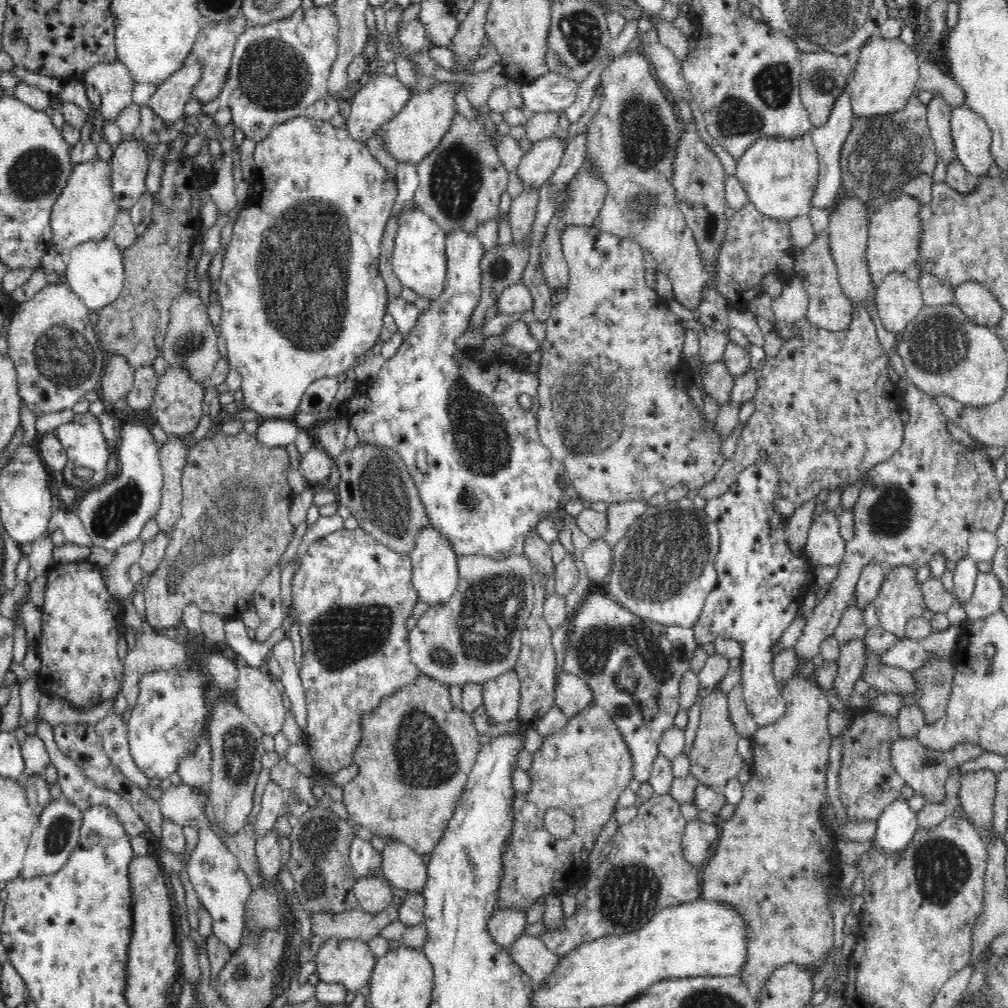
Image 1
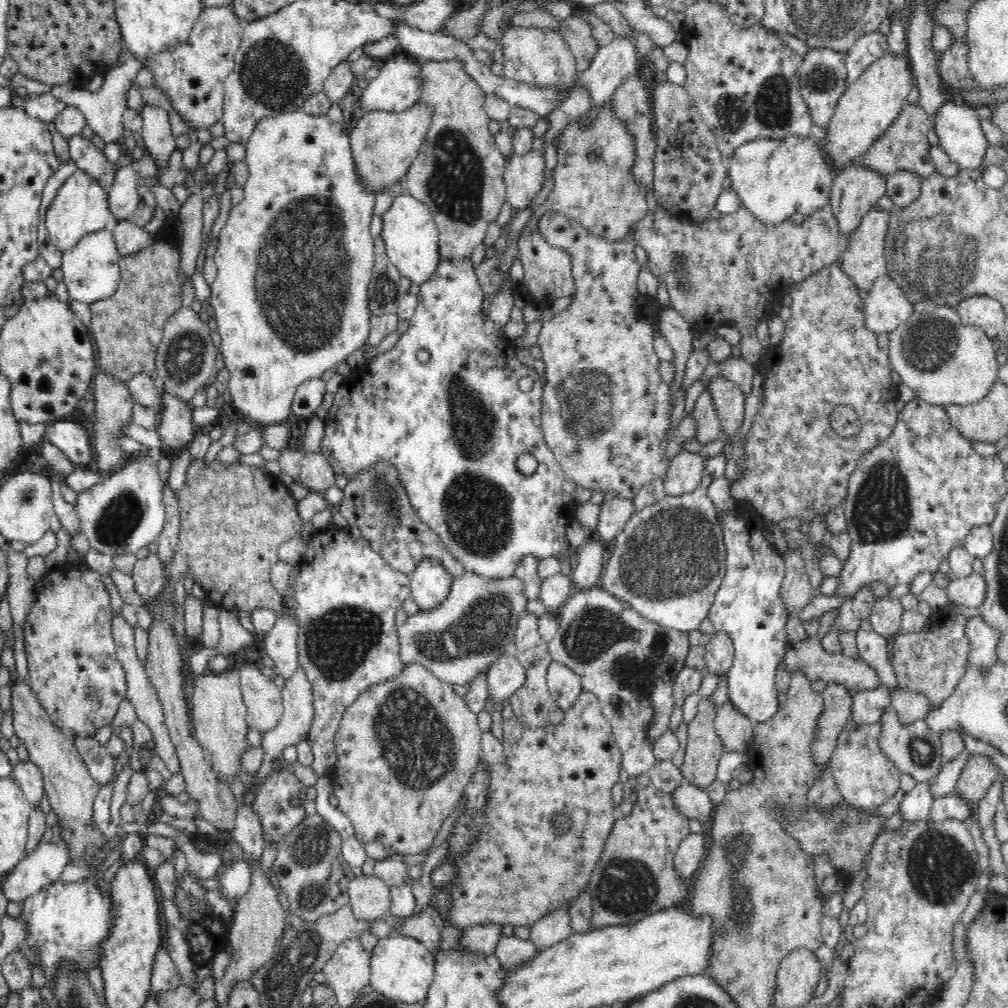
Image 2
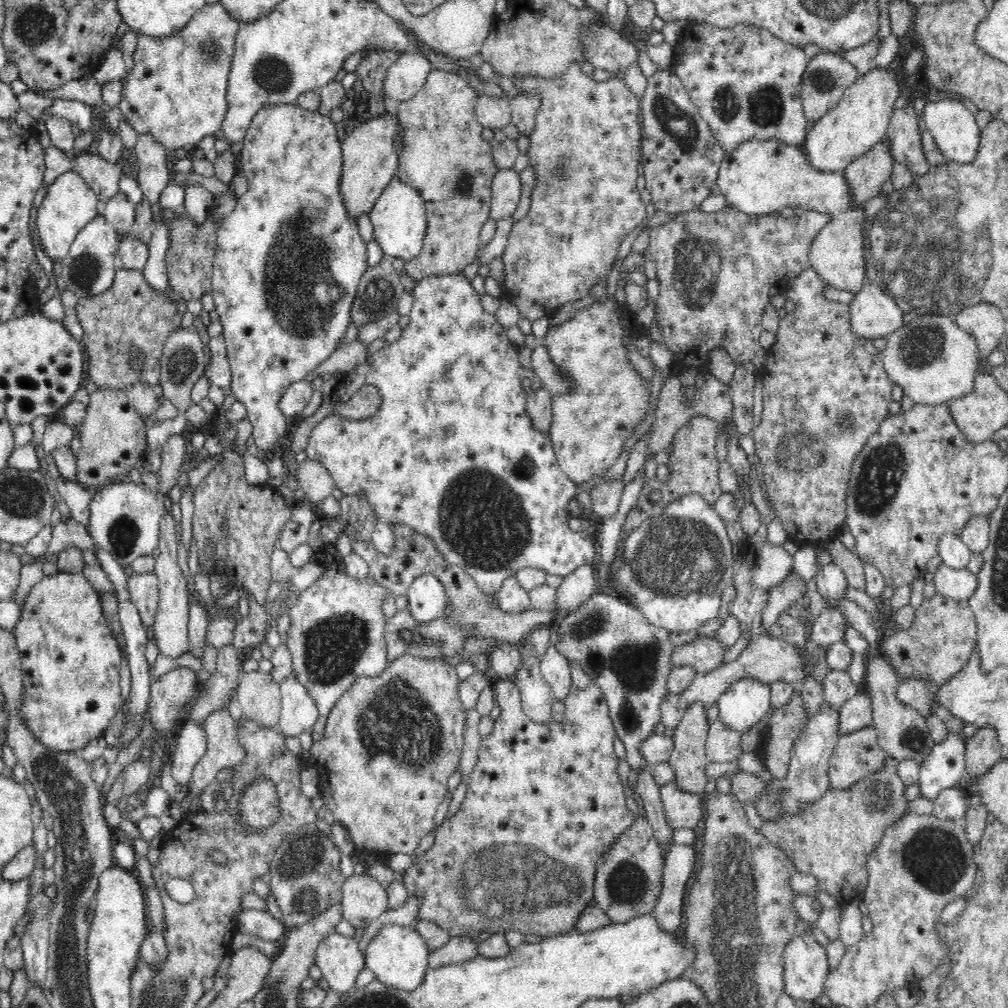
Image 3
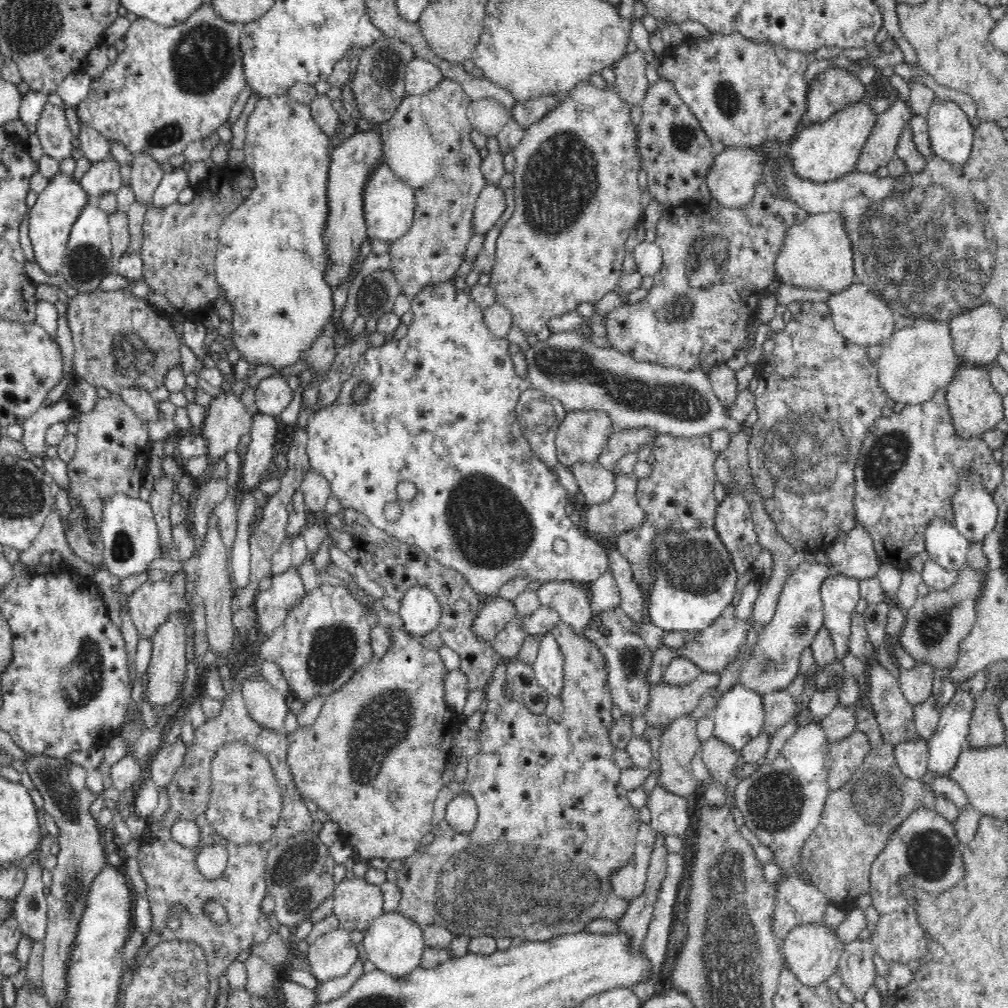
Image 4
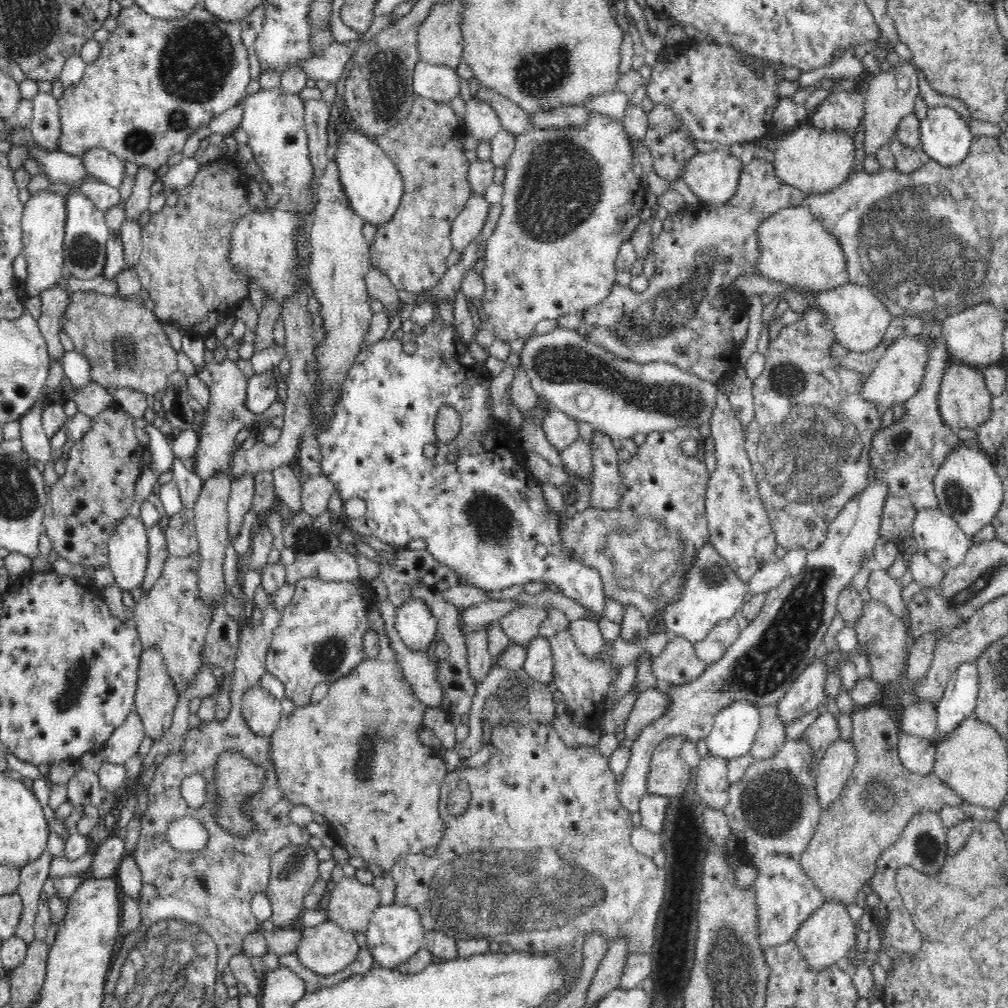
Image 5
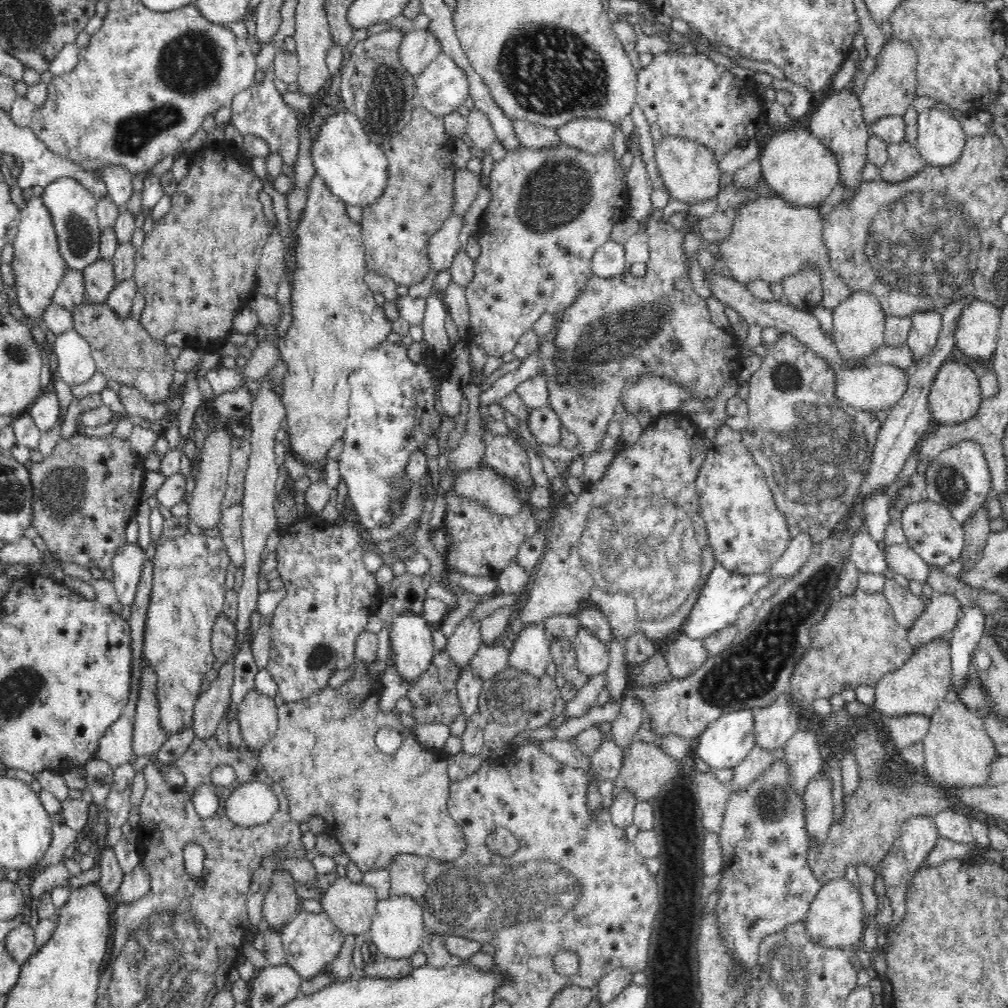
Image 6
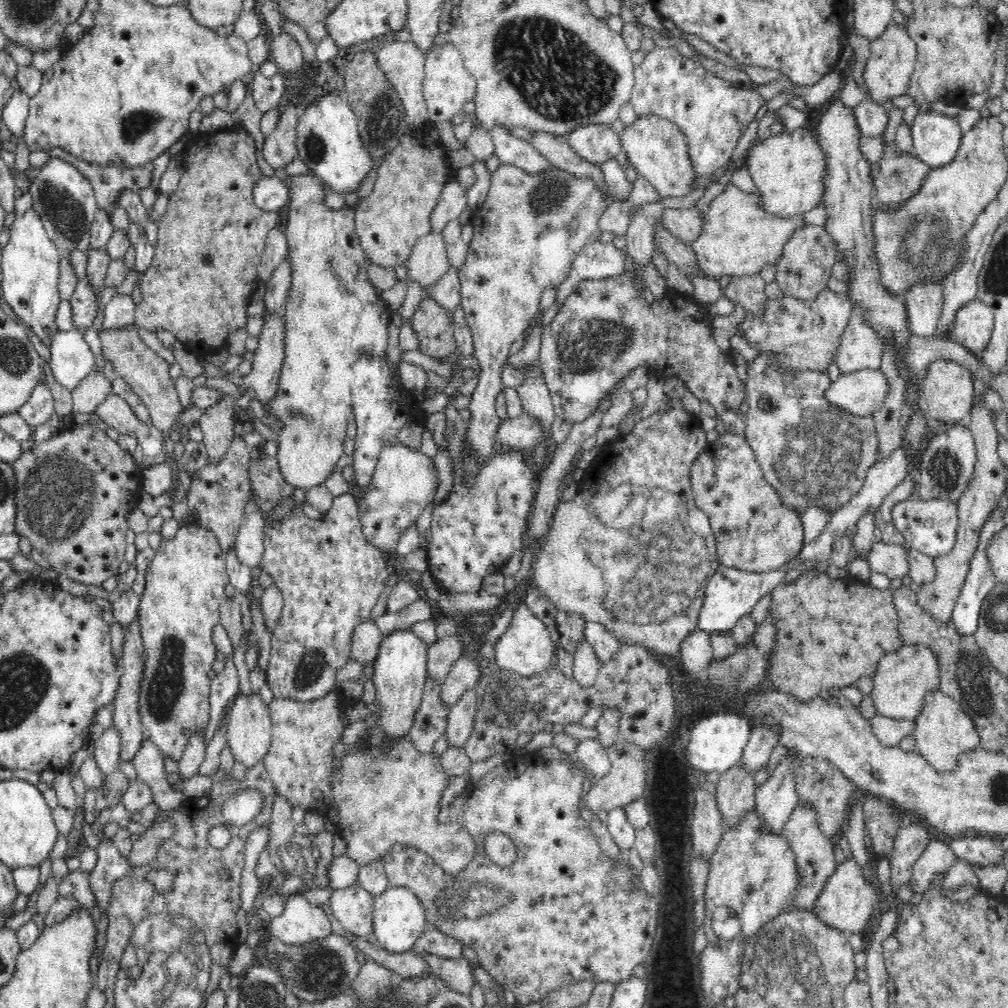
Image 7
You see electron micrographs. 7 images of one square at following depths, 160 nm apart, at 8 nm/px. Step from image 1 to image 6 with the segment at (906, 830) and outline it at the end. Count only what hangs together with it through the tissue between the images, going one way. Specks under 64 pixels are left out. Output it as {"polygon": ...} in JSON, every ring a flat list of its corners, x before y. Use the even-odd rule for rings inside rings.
{"polygon":[[979,606,962,607,956,626,952,628,950,637,951,650,951,688,950,695,955,699,952,693,952,682,958,684,965,679,965,673,972,666,973,653,976,651,979,640,983,637,985,627,985,616,982,614]]}

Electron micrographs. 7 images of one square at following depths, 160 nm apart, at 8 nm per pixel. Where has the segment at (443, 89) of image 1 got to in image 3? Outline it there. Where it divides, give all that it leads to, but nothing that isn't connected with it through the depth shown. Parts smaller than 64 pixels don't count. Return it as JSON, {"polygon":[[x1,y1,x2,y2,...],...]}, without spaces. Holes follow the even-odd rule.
{"polygon":[[386,113,359,124,341,143,341,174,337,186,347,218,357,220,362,213,368,213,381,196,381,190,392,176,397,176,397,152,392,138,398,129,395,116]]}

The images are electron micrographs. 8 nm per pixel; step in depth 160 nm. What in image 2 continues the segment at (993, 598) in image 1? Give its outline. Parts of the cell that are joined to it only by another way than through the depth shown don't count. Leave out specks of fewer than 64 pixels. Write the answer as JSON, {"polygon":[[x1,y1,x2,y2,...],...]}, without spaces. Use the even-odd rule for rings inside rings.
{"polygon":[[974,571,968,577,955,576,949,573,951,581,946,594,950,603,963,604,968,608,976,608,984,600,985,580,982,575]]}

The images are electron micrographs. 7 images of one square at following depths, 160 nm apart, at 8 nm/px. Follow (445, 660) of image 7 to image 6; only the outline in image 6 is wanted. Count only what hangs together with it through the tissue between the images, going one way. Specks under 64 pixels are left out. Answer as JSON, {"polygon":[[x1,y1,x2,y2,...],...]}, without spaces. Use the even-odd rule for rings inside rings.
{"polygon":[[462,619,453,634,447,638,448,642,439,657,454,661,460,668,466,666,483,644,480,624,481,620,478,619]]}

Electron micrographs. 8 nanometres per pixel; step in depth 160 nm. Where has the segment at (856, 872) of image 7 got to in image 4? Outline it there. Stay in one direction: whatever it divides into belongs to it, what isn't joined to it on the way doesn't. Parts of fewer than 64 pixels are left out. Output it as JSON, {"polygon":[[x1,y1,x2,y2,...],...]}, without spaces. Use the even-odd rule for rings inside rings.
{"polygon":[[821,921,794,928,786,935,781,947,781,953,784,960,788,962,791,972,794,972,795,976,798,976,798,979,806,985,820,984,821,981,828,980,832,974,837,972,838,964,847,948,838,939,836,930,832,932]]}

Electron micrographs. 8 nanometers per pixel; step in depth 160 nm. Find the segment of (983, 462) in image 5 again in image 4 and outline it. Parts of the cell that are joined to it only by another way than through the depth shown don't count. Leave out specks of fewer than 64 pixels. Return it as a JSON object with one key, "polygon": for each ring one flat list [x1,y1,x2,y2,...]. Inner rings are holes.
{"polygon":[[972,471,961,475,950,503,954,511,953,524,970,543,983,543,993,532,997,506,992,493,982,485,982,475]]}

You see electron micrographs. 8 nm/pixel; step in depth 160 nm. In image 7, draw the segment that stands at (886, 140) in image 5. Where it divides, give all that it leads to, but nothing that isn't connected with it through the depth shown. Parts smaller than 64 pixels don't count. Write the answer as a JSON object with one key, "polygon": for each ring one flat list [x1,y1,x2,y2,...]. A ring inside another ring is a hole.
{"polygon":[[890,21,884,32,877,36,870,44,870,57,866,62,864,70,864,82,869,97,874,103,885,106,887,109,888,100,896,96,904,96,908,88,909,76,912,75,913,64,916,61,916,43,907,33,904,23,896,25]]}

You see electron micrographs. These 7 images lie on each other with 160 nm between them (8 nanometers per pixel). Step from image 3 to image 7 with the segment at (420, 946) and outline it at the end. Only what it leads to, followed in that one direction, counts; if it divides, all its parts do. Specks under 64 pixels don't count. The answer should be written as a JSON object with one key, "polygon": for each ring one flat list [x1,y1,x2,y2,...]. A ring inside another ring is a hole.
{"polygon":[[389,886,384,893,375,896,373,916,376,943,388,952,401,954,413,951,414,944,425,934,427,918,423,905,407,887]]}

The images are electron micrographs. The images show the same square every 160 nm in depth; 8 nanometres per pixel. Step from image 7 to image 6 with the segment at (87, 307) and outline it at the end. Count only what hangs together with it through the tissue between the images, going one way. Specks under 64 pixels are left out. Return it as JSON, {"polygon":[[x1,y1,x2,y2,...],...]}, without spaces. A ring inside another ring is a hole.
{"polygon":[[98,259,82,270,84,275,85,302,104,303,117,280,112,259]]}

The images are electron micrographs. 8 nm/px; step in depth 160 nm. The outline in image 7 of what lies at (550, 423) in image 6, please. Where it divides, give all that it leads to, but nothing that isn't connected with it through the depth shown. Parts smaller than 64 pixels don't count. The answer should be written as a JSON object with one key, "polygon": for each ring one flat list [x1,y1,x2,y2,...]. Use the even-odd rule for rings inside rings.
{"polygon":[[522,414,517,418,502,420,494,436,495,447,502,451,523,451,529,448,540,434,540,423]]}

